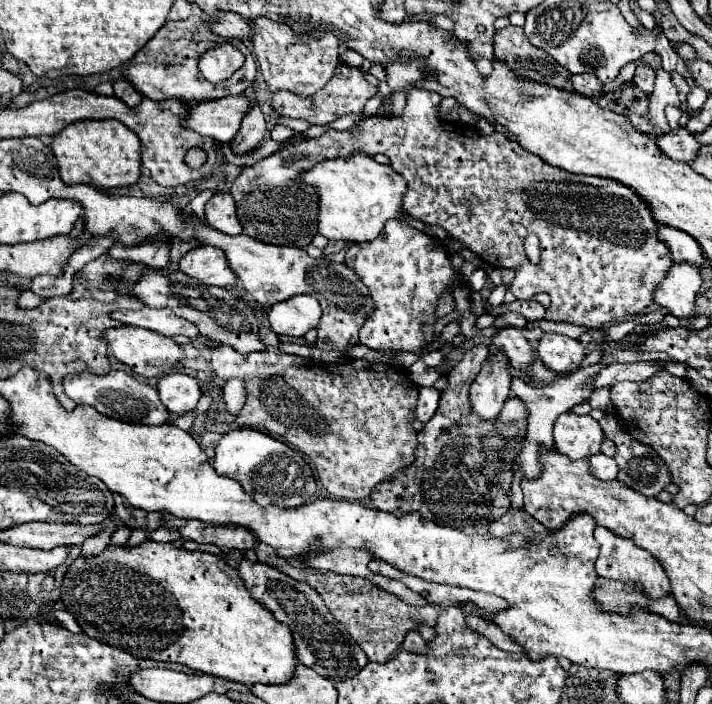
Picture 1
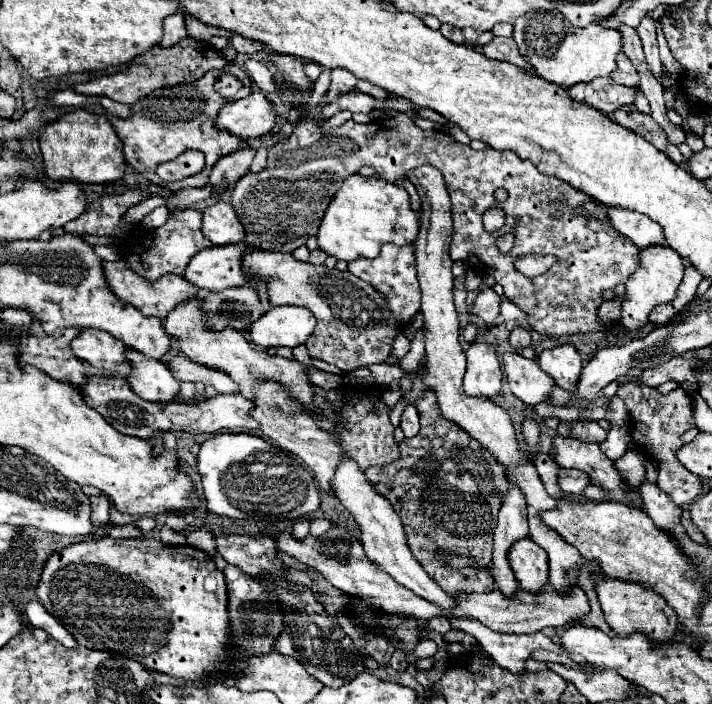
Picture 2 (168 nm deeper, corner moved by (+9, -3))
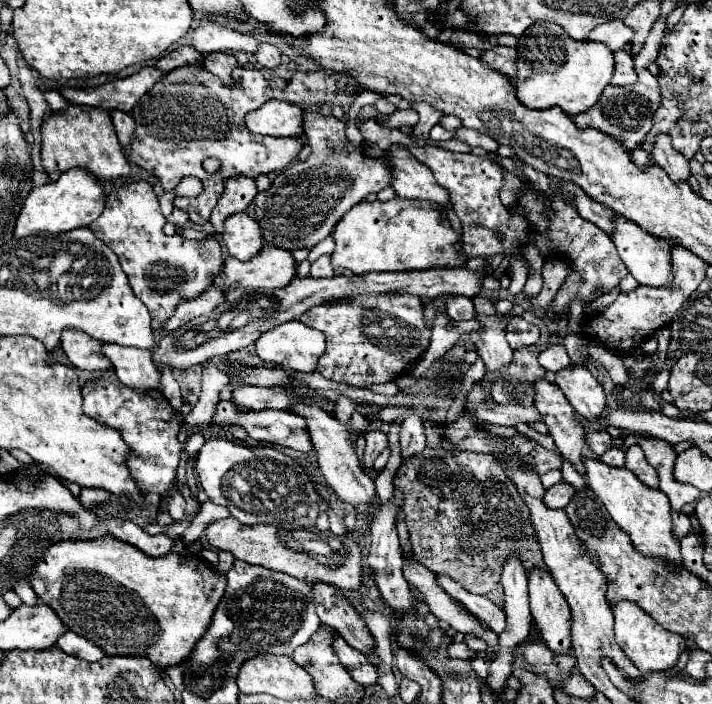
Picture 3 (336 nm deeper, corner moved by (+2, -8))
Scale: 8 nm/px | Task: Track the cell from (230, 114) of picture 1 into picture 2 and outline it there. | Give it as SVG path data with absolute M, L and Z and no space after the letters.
M252 92L242 100L228 102L220 110L216 126L240 136L242 140L248 140L268 134L274 128L276 116L274 104L262 92Z

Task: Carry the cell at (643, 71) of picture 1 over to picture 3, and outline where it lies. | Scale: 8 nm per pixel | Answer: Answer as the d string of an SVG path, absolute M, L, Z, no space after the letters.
M615 51L615 75L611 85L633 85L637 81L637 71L633 67L633 57L627 51Z

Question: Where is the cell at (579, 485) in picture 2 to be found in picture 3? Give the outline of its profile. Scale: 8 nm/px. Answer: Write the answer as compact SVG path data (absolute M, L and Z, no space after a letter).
M559 481L559 483L555 483L553 487L547 489L547 493L545 493L545 505L551 507L551 509L563 509L563 507L569 505L571 495L575 495L575 493L577 491L575 491L575 487L571 483Z

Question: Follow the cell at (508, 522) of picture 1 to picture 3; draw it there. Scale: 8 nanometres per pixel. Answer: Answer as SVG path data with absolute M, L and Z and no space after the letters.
M531 569L529 577L529 605L533 621L539 625L541 639L555 653L569 653L571 649L571 611L569 605L555 585L553 577L545 569Z

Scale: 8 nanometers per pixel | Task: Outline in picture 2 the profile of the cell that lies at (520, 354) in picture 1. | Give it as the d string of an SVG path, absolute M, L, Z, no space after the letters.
M504 354L504 368L508 374L510 390L524 404L534 406L548 400L552 392L552 376L548 376L536 362L522 358L520 354Z

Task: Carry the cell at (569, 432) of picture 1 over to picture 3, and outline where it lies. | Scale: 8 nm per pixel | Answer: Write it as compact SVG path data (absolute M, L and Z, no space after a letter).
M589 457L583 459L583 465L589 489L603 501L613 521L631 537L637 551L649 557L667 559L671 563L675 561L675 565L677 563L683 565L679 553L679 541L673 539L671 535L673 523L671 523L671 505L667 495L659 489L643 485L627 467L609 467L601 459L589 459Z

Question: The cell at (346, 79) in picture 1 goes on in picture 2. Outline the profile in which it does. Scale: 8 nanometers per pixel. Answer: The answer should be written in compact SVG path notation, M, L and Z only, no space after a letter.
M354 90L354 92L348 92L348 94L340 96L334 104L324 106L322 116L324 116L324 118L330 118L330 116L334 116L334 114L340 112L340 110L350 110L350 112L364 112L364 114L368 114L368 112L372 112L374 108L376 108L376 100L374 100L372 96Z

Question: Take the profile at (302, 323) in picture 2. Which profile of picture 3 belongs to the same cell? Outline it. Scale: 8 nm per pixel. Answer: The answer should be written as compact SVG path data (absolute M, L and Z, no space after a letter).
M289 321L263 333L255 341L255 351L265 363L295 371L315 371L317 359L325 351L325 337L301 321Z

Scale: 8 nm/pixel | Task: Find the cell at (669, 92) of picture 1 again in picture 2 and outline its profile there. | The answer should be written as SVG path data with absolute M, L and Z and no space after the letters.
M648 14L642 18L640 26L636 28L640 40L642 40L642 46L644 46L644 54L646 54L646 62L650 66L650 70L654 72L654 76L660 80L660 74L662 74L662 62L660 62L660 56L658 56L658 40L656 40L656 20Z

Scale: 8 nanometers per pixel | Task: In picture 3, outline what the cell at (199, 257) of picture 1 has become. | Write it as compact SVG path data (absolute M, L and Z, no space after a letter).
M265 245L257 257L251 261L239 261L235 257L227 257L223 269L215 275L217 289L279 289L291 283L295 277L295 259L289 251Z

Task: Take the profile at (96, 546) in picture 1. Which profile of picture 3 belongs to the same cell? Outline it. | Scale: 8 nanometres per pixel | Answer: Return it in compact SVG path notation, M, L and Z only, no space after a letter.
M81 489L81 495L79 495L79 501L85 505L85 507L97 507L97 505L103 505L107 503L109 499L109 493L103 491L103 489Z

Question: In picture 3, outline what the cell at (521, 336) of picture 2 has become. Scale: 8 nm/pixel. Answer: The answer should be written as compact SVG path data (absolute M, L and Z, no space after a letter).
M549 335L539 339L535 349L517 349L511 365L491 385L491 399L499 405L531 405L533 381L545 377L543 367L537 363L537 355L549 347Z

